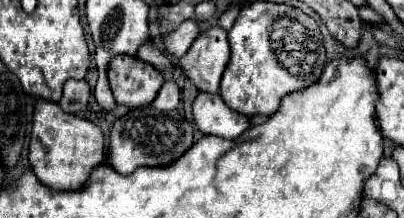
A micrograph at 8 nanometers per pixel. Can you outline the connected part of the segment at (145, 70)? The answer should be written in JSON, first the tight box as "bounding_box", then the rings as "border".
{"bounding_box":[108,56,164,108],"border":[[[116,56],[116,60],[112,60],[108,78],[114,100],[130,108],[152,104],[164,84],[160,70],[138,58],[128,60],[128,56]]]}

